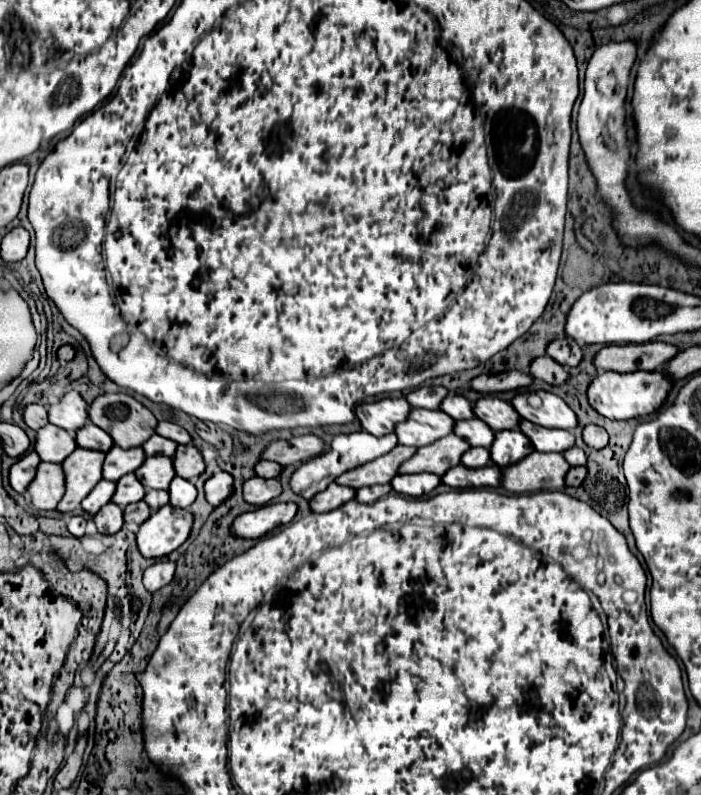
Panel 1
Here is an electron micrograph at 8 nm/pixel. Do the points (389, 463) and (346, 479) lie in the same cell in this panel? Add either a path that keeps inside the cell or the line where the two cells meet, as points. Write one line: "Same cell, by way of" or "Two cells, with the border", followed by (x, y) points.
Same cell, by way of (367, 468)

